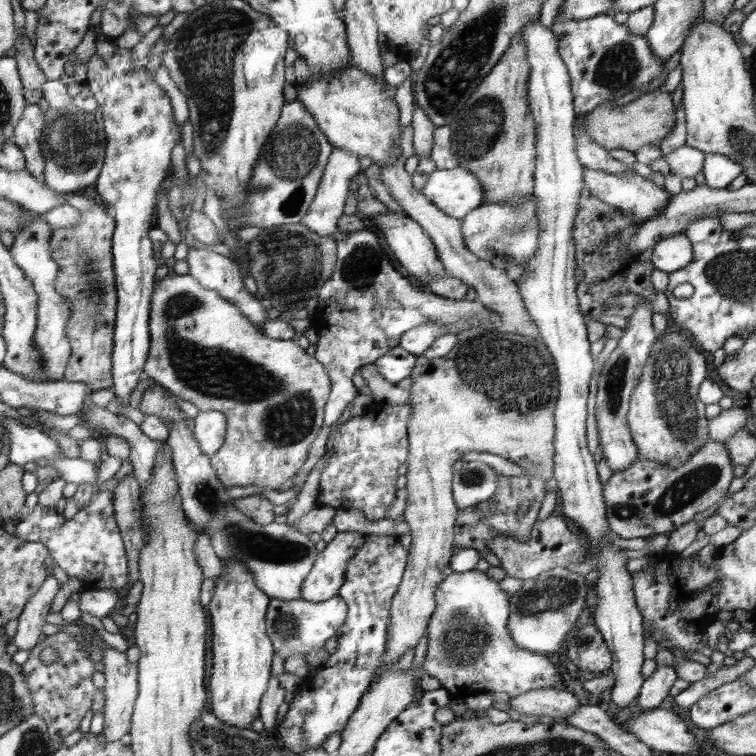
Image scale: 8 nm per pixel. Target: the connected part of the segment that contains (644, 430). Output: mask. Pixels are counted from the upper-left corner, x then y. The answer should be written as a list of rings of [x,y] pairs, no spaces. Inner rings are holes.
[[[671,324],[666,331],[657,333],[638,388],[632,391],[627,412],[628,428],[638,445],[638,458],[676,467],[686,463],[694,451],[710,442],[705,404],[698,398],[699,386],[708,376],[706,368],[710,357],[686,329]]]

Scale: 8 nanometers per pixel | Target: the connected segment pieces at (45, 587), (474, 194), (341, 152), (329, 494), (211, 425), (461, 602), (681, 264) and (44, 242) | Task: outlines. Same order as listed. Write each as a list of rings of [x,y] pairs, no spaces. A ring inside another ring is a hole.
[[[51,570],[49,579],[46,579],[45,584],[42,584],[41,588],[38,588],[37,594],[34,594],[33,598],[26,603],[25,610],[18,617],[18,632],[14,634],[14,638],[10,640],[10,643],[16,645],[20,651],[31,651],[40,645],[40,636],[43,635],[42,626],[46,624],[46,616],[50,612],[50,604],[52,604],[52,599],[59,590],[58,584],[59,582],[53,576]]]
[[[462,166],[432,172],[422,187],[422,193],[442,212],[458,220],[485,202],[485,186]]]
[[[333,147],[323,171],[321,184],[316,190],[316,198],[313,199],[308,214],[301,221],[304,226],[320,236],[330,237],[330,234],[336,234],[336,222],[340,222],[341,216],[344,214],[344,204],[350,193],[350,184],[360,172],[359,157],[356,154],[347,152],[343,148]]]
[[[400,404],[400,406],[386,406],[374,416],[363,415],[352,417],[345,423],[334,424],[330,428],[330,436],[326,442],[326,453],[321,458],[326,461],[320,472],[320,494],[318,505],[330,506],[340,510],[362,510],[364,517],[369,521],[384,518],[388,506],[396,498],[396,478],[398,468],[409,459],[409,427],[413,414],[412,404]]]
[[[217,410],[199,411],[194,417],[194,436],[201,444],[201,449],[212,458],[224,442],[228,425],[226,415]]]
[[[478,570],[452,572],[436,594],[437,606],[429,620],[428,652],[423,668],[426,674],[438,678],[440,686],[446,689],[451,699],[464,700],[482,692],[506,692],[510,697],[526,694],[536,689],[559,686],[562,680],[559,669],[540,653],[529,652],[514,642],[509,632],[509,619],[513,612],[511,598],[500,586],[500,582],[488,578]]]
[[[683,232],[668,236],[653,247],[651,262],[667,273],[682,270],[692,263],[692,244]]]
[[[26,209],[26,212],[28,212],[28,223],[18,231],[18,234],[14,235],[13,247],[10,250],[14,260],[33,282],[34,289],[38,294],[39,307],[37,308],[37,332],[34,338],[34,348],[38,348],[38,352],[42,352],[46,378],[50,382],[62,381],[73,354],[72,342],[67,334],[69,320],[73,316],[72,305],[57,289],[57,278],[61,270],[51,250],[48,250],[52,228],[40,213],[30,209]]]

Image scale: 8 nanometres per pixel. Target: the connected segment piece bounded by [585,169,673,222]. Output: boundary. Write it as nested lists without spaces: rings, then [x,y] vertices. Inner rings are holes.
[[[586,169],[585,187],[593,197],[598,197],[606,204],[620,209],[626,216],[630,216],[630,220],[634,220],[634,222],[652,219],[658,210],[667,208],[673,196],[664,187],[657,186],[651,179],[642,178],[635,172],[630,175],[612,175],[603,171]]]

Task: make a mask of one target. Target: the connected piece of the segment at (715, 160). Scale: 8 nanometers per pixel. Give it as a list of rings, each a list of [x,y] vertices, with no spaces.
[[[710,153],[705,156],[702,171],[708,187],[722,189],[727,187],[734,178],[737,178],[742,173],[742,170],[742,165],[732,161],[729,157]]]

